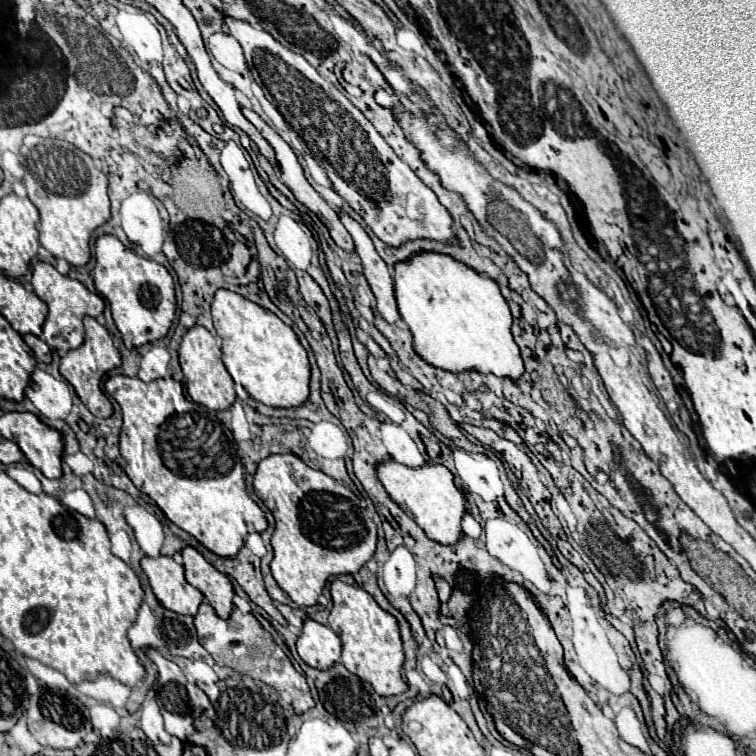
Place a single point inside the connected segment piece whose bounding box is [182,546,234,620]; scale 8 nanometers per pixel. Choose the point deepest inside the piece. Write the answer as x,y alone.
217,589

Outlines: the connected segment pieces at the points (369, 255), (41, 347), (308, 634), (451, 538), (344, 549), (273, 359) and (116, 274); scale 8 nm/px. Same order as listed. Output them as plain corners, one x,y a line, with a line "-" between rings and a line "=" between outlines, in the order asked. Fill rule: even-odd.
338,212
338,216
354,240
356,254
362,262
364,276
366,276
366,280
368,280
368,284
370,284
370,288
378,300
380,314
384,316
384,320
396,322
400,318
400,314
396,308
394,282
390,278
390,268
384,264
384,260
374,250
374,244
370,240
370,236
364,232
364,228
356,220
352,220
346,212
=
26,334
26,336
24,336
24,342
30,346
30,350
36,354
36,358
38,358
40,362
44,362
44,364
50,364
50,362
52,362
52,352
50,352
48,344
42,342
38,336
=
314,620
304,622
296,648
298,648
300,658
316,670
332,668
342,656
340,638
332,632
332,628
318,624
=
394,460
378,464
378,478
386,492
412,516
412,520
426,532
426,536
442,546
454,546
462,538
462,518
466,514
466,498
454,486
454,478
444,464
428,462
422,468
408,468
=
288,452
264,458
254,474
254,494
276,520
272,576
298,606
316,606
330,576
356,574
374,556
376,532
368,532
362,520
360,498
338,480
308,468
298,456
=
218,290
212,302
212,318
216,334
222,338
222,354
224,364
234,382
240,382
244,390
254,398
256,402
262,402
272,408
298,408
306,402
310,394
310,364
304,346
300,344
294,330
284,324
276,314
270,310
246,300
240,294
234,294
230,290
=
112,234
98,236
94,246
94,256
96,256
94,286
110,302
112,318
122,334
124,344
128,348
136,348
164,338
172,326
176,312
174,282
170,272
162,264
148,260
136,254
134,250
126,248

